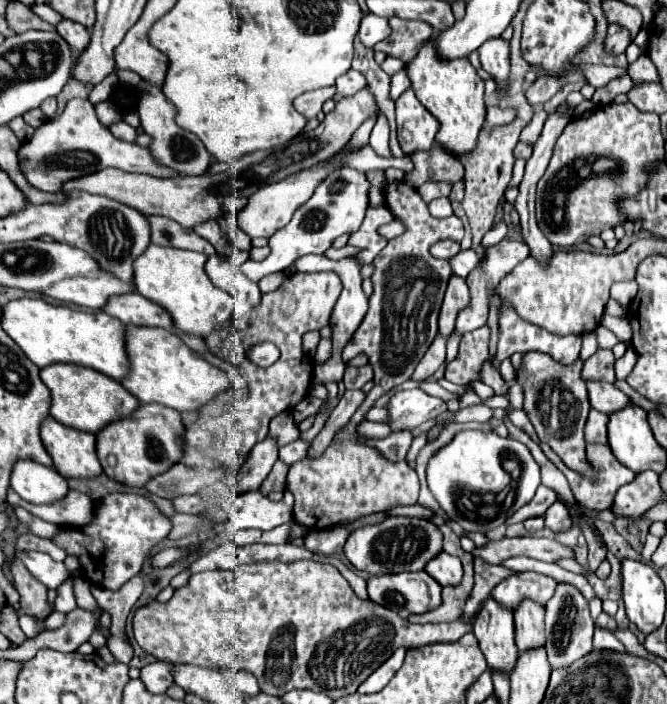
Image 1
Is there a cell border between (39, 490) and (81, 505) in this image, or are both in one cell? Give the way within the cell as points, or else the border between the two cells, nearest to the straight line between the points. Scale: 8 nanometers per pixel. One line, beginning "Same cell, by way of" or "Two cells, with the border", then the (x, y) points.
Two cells, with the border (10, 489), (13, 489), (24, 501), (36, 505), (54, 504), (57, 500), (64, 498), (70, 490)

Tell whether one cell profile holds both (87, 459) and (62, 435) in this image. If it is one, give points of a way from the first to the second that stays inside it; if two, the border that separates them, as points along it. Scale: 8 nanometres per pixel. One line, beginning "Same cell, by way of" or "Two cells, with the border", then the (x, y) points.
Same cell, by way of (76, 445)

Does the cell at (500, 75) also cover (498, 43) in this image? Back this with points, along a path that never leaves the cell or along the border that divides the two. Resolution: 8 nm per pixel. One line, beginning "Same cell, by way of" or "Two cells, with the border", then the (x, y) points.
Same cell, by way of (503, 70)

